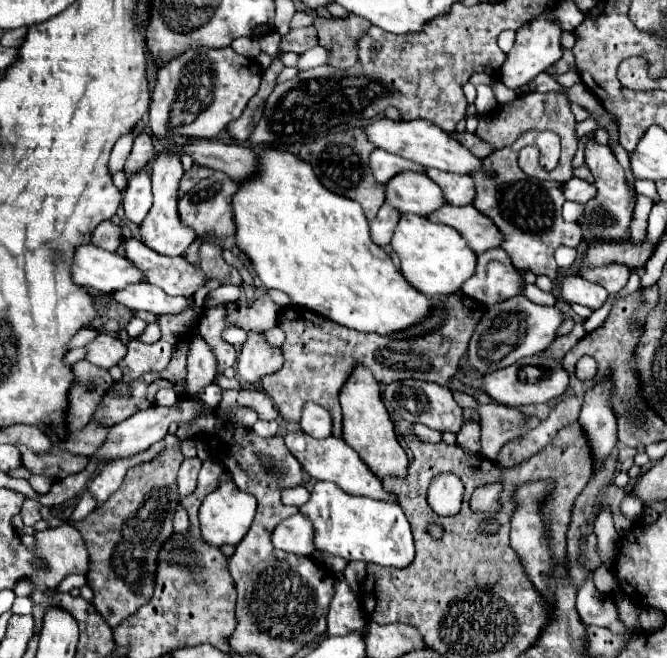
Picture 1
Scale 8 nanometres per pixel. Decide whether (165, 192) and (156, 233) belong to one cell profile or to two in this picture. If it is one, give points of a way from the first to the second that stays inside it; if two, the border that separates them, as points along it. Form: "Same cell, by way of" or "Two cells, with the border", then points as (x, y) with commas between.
Same cell, by way of (159, 221), (158, 233)

